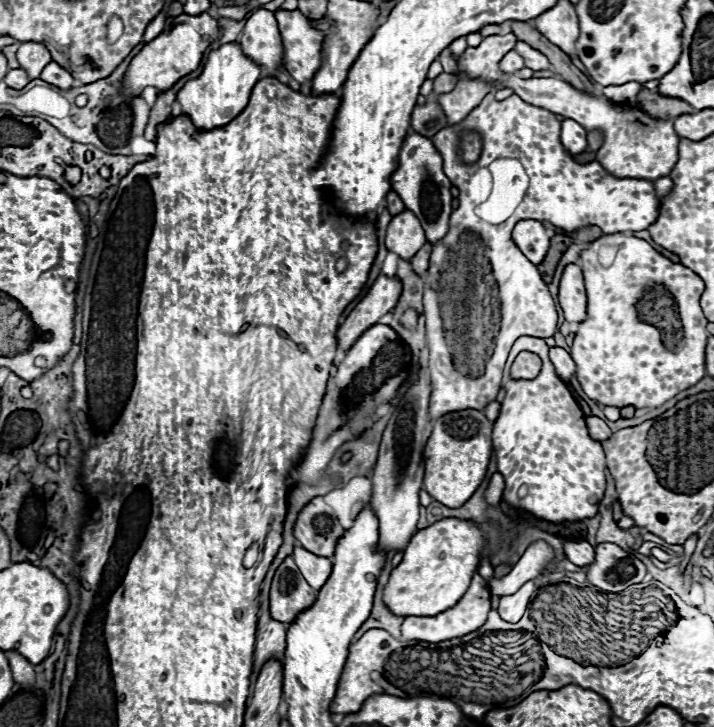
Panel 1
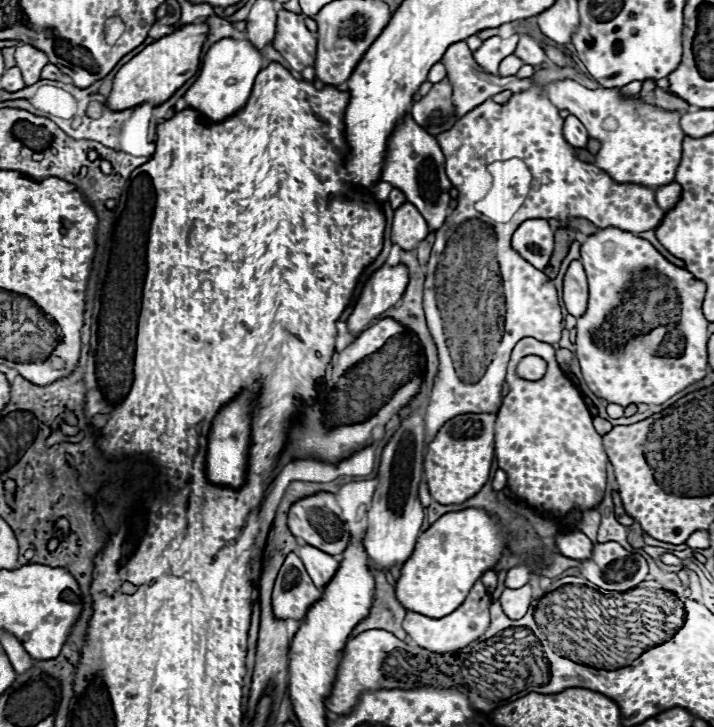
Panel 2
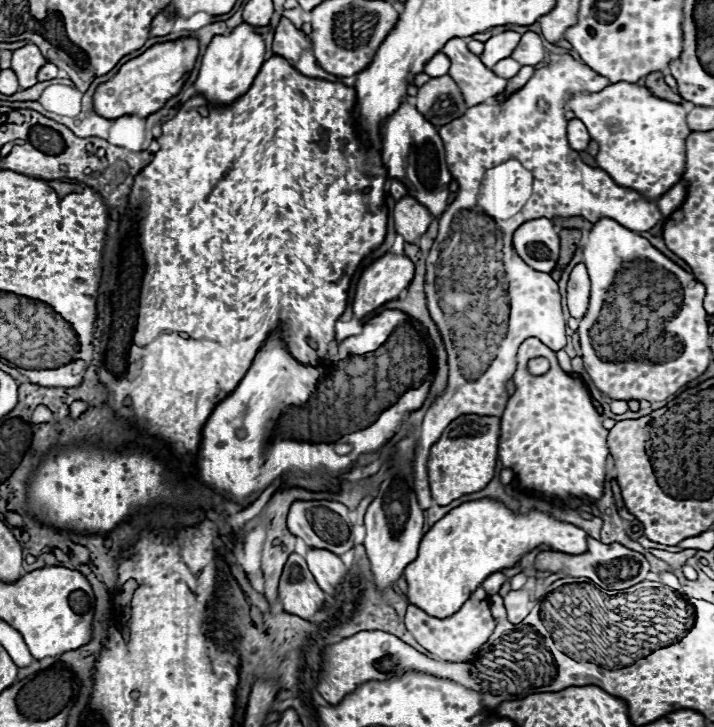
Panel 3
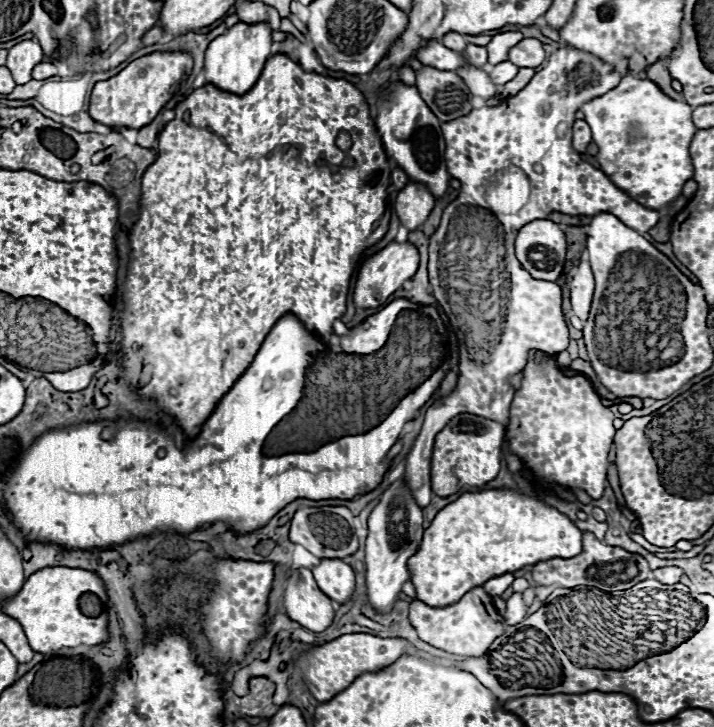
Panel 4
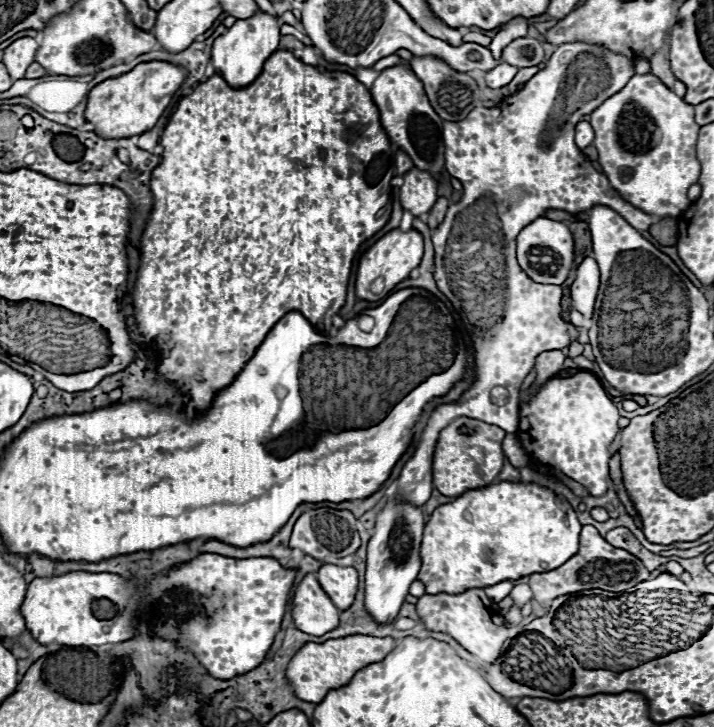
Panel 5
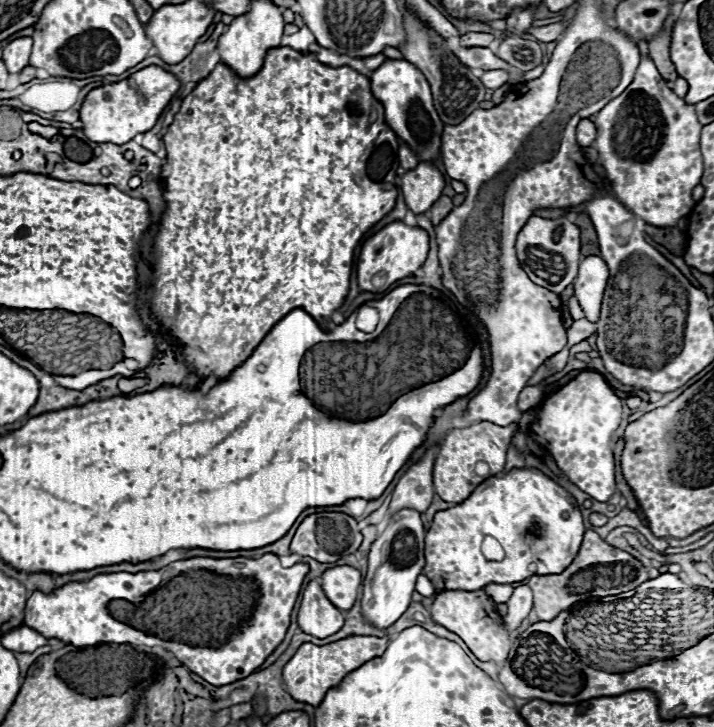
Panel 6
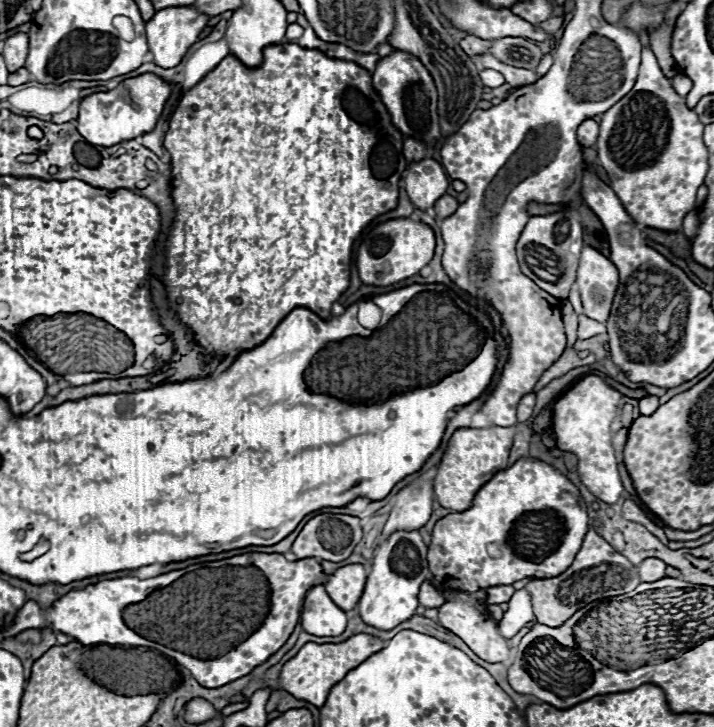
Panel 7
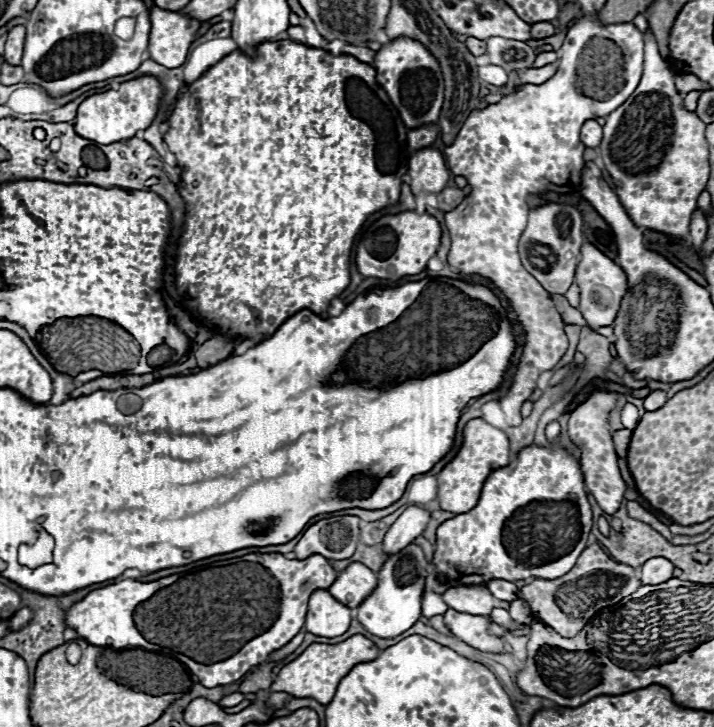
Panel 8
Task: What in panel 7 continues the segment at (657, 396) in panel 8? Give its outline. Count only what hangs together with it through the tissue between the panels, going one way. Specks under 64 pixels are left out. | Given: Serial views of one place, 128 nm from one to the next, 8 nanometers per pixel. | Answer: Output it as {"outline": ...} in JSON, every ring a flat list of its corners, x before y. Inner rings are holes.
{"outline":[[644,396,640,400,640,414,642,416,650,416,656,408,658,408,658,398,656,396]]}

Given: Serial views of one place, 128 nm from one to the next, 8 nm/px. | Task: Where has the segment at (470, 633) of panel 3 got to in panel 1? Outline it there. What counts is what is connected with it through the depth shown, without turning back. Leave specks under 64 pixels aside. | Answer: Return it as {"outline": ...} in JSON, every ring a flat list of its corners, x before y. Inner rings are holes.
{"outline":[[474,574,470,588,458,600,456,606,452,606,446,612,440,612,438,616,432,616,432,618,428,618,428,616,408,616,408,618,404,618,402,638,404,640,432,642,432,644,438,644,438,642,444,642,444,640,450,640,450,638,460,638,464,634,470,634,470,632,478,630,486,622,488,612,490,612,490,590,488,590,488,584,486,584,486,580,480,574]]}

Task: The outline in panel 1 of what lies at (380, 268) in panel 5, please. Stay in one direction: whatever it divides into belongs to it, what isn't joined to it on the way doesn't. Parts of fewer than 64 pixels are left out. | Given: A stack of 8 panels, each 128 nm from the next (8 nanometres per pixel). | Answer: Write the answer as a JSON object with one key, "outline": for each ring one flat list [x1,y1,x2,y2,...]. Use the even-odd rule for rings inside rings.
{"outline":[[378,276,368,294,356,304,356,308,348,314,346,322,338,328,336,340,342,350,352,348,352,344,374,326,384,314,388,314,400,296,400,280]]}

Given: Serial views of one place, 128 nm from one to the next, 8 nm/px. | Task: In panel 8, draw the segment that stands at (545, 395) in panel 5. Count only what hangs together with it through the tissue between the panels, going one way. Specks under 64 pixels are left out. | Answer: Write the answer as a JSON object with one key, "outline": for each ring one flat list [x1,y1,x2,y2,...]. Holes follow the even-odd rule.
{"outline":[[592,392,586,402,582,402,570,412,568,420,568,436,582,450,582,474,586,488,606,514,614,514,620,508,620,502,626,492,626,484,618,470,618,458,608,426,608,414,616,406,616,396,616,392]]}

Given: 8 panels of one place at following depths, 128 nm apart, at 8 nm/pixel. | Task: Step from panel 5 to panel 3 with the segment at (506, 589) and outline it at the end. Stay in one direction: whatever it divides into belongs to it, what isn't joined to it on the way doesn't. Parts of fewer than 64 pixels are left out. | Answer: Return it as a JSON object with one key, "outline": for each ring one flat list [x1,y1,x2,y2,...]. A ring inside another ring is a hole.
{"outline":[[494,572,492,576,488,576,484,582,482,582,482,588,488,592,488,594,498,594,500,586,506,582,506,576,502,572]]}

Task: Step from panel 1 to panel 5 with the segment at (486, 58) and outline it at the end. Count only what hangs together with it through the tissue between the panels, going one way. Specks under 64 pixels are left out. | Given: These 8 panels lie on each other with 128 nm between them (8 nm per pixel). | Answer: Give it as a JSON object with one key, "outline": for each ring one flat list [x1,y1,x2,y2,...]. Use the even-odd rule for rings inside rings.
{"outline":[[514,18,512,22,504,24,504,28,492,38,492,44,488,46,492,56,496,56,496,60,500,60,502,56,502,50,512,42,512,40,518,40,518,38,524,38,526,36,526,30,528,30,528,24,524,18]]}

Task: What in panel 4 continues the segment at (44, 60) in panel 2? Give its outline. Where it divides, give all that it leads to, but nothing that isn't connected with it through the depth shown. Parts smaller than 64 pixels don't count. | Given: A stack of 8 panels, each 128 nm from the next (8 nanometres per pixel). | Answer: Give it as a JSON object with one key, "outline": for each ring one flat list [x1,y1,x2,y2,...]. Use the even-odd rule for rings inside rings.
{"outline":[[24,40,8,50,6,66,10,68,16,84,26,84,32,80,32,68,42,60,44,60,44,54,40,44,32,40]]}

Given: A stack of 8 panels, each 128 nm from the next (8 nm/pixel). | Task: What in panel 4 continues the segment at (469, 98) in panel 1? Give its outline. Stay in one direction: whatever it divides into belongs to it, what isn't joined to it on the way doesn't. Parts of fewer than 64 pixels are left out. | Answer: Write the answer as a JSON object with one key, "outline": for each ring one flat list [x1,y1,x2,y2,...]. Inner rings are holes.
{"outline":[[456,32,446,34,446,36,442,38,442,44,444,44,446,48,452,48,454,52,464,52,464,48,466,48,464,36,462,36,462,34,456,34],[462,66,456,70,456,74,468,84,470,92,474,96,480,96,484,100,492,98,496,92,498,92,498,86,492,84,488,72,484,72,482,68,476,68,476,66],[624,76,612,92,582,104,580,110,592,128,592,140,600,148,596,160,618,188,654,210,664,210,682,194,684,182,692,178,688,146,698,130,692,124,692,108,686,102,668,98,650,80]]}

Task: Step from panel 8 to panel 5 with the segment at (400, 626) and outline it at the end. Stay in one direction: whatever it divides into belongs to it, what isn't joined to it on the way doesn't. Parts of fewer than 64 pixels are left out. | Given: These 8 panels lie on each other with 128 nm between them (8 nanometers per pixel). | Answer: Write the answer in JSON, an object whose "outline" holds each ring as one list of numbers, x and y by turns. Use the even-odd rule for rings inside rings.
{"outline":[[388,498,382,512,376,516,374,534,368,542,366,558,366,600,364,606,380,624,396,620,400,606,408,594,408,586,416,580,420,570,420,540,424,530,422,510,396,498]]}

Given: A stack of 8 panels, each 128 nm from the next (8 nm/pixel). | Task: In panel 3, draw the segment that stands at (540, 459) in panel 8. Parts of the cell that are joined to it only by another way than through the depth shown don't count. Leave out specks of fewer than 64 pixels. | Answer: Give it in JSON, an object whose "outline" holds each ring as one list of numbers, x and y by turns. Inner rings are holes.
{"outline":[[482,498,482,500,474,500,474,502,466,502,454,510,450,510,442,520,438,520,422,538,420,542,420,554,416,556,416,560,412,560,406,570,404,570,404,578,408,582,408,602,418,606,420,610,428,612,430,616,436,618,448,618,454,612,460,610,460,606,468,600,468,596,494,572,500,572,504,568,512,568,516,562,520,562,520,558,530,552,532,548,540,546,540,544,548,544,552,550,556,552,564,552,570,556,578,556,586,552,586,540,588,534,572,524,566,522,558,522,548,514,530,510,526,514,516,514,510,508,506,508,504,504,490,500,490,498]]}

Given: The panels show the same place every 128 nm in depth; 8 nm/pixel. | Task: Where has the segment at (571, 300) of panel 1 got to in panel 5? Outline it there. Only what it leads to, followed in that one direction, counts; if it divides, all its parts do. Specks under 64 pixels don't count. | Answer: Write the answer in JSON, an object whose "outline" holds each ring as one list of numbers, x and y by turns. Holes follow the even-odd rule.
{"outline":[[584,258,576,270,576,280,572,282,570,290,572,290,574,308,586,318,592,318,598,286,600,286,598,264,594,258]]}

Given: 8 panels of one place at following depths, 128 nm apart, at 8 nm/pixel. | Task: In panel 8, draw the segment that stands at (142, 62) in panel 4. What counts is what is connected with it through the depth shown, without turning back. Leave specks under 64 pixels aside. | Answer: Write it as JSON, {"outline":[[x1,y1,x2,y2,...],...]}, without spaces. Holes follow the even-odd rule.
{"outline":[[142,76,142,78,122,82,118,90,108,90,104,94,88,96,78,106,74,128,82,138,88,138,96,144,114,144,114,142,134,138,136,132,146,130,154,122,162,94,164,94,162,84,152,76]]}

